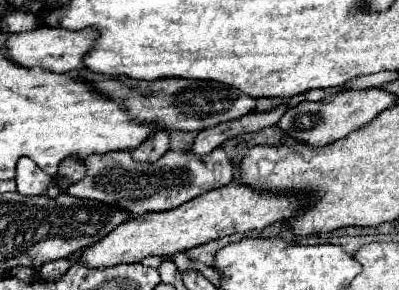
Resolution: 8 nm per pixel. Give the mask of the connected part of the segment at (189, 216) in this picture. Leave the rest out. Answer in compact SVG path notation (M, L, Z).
M230 183L210 193L202 193L192 201L160 213L146 213L140 217L132 217L124 221L118 229L114 229L106 239L86 247L78 255L78 263L90 269L98 267L114 267L120 263L138 263L146 257L172 257L178 251L186 251L208 241L234 235L234 233L248 233L252 229L262 231L272 223L280 223L298 211L298 197L284 195L266 195L252 191L246 185Z

